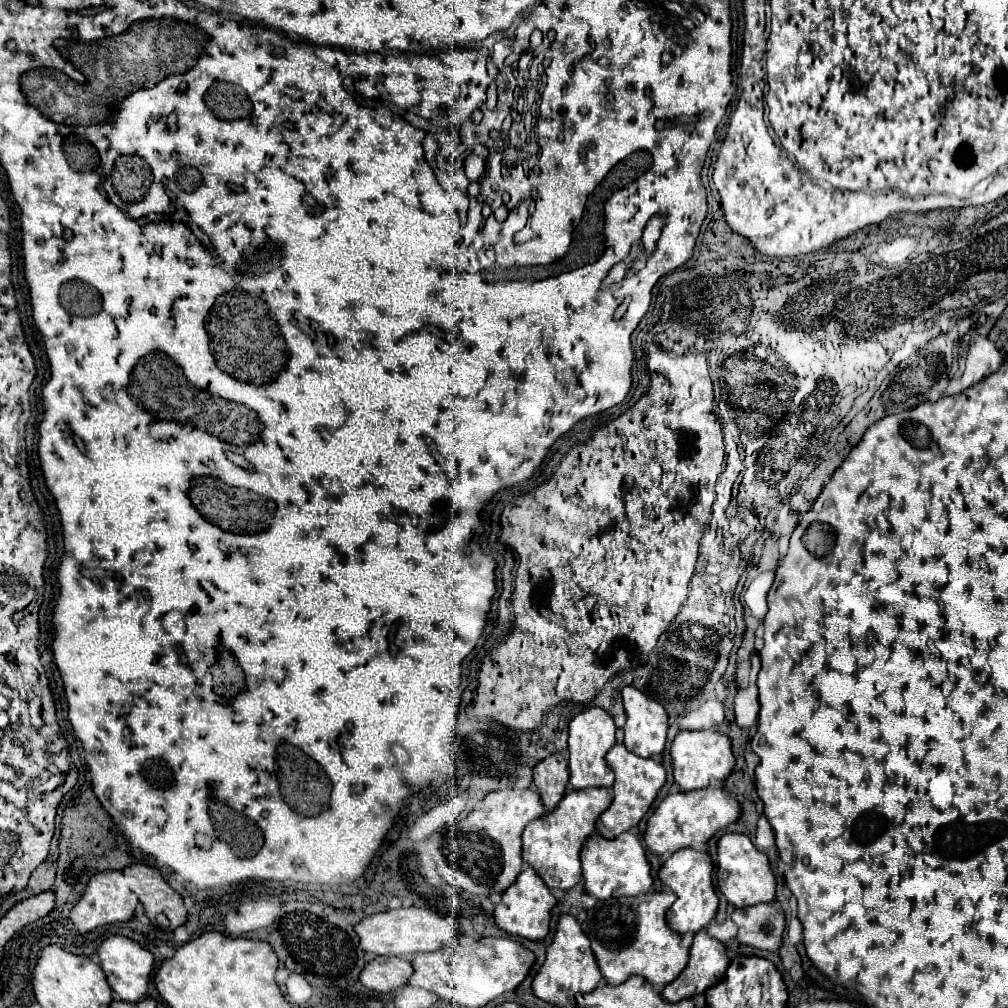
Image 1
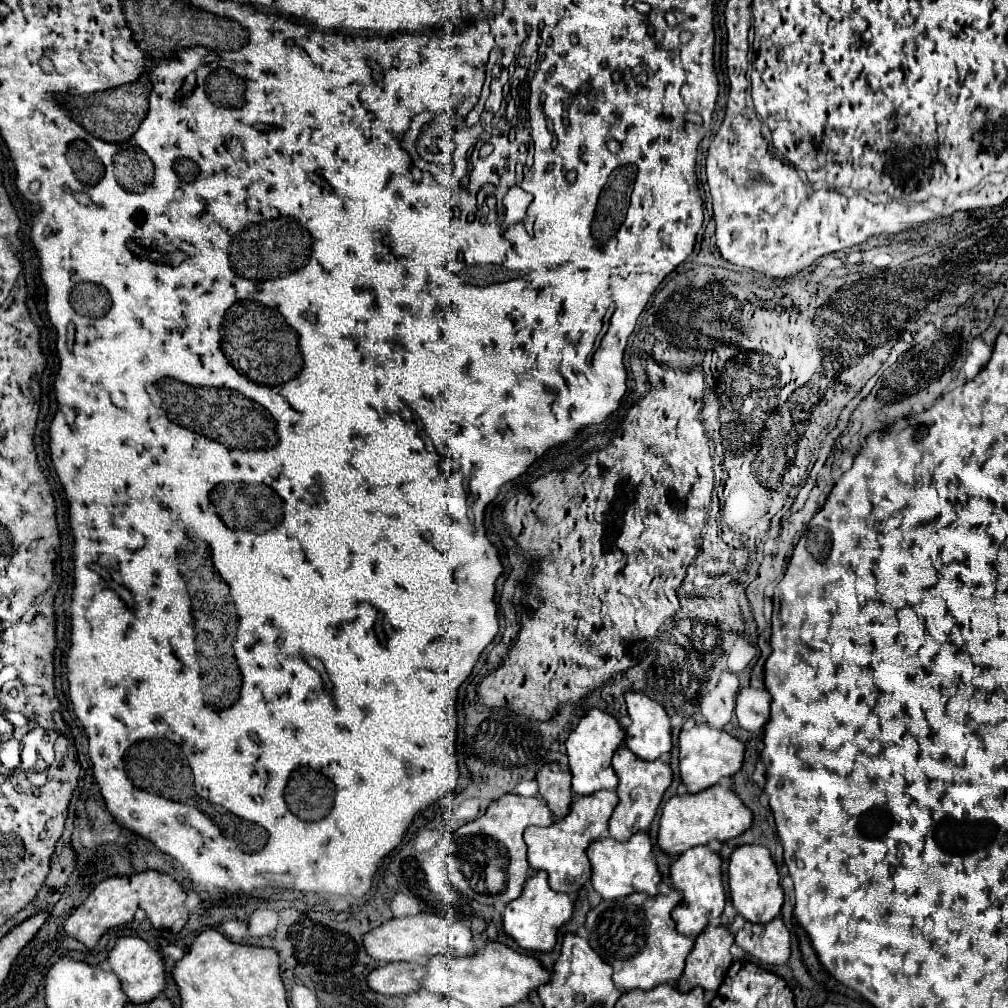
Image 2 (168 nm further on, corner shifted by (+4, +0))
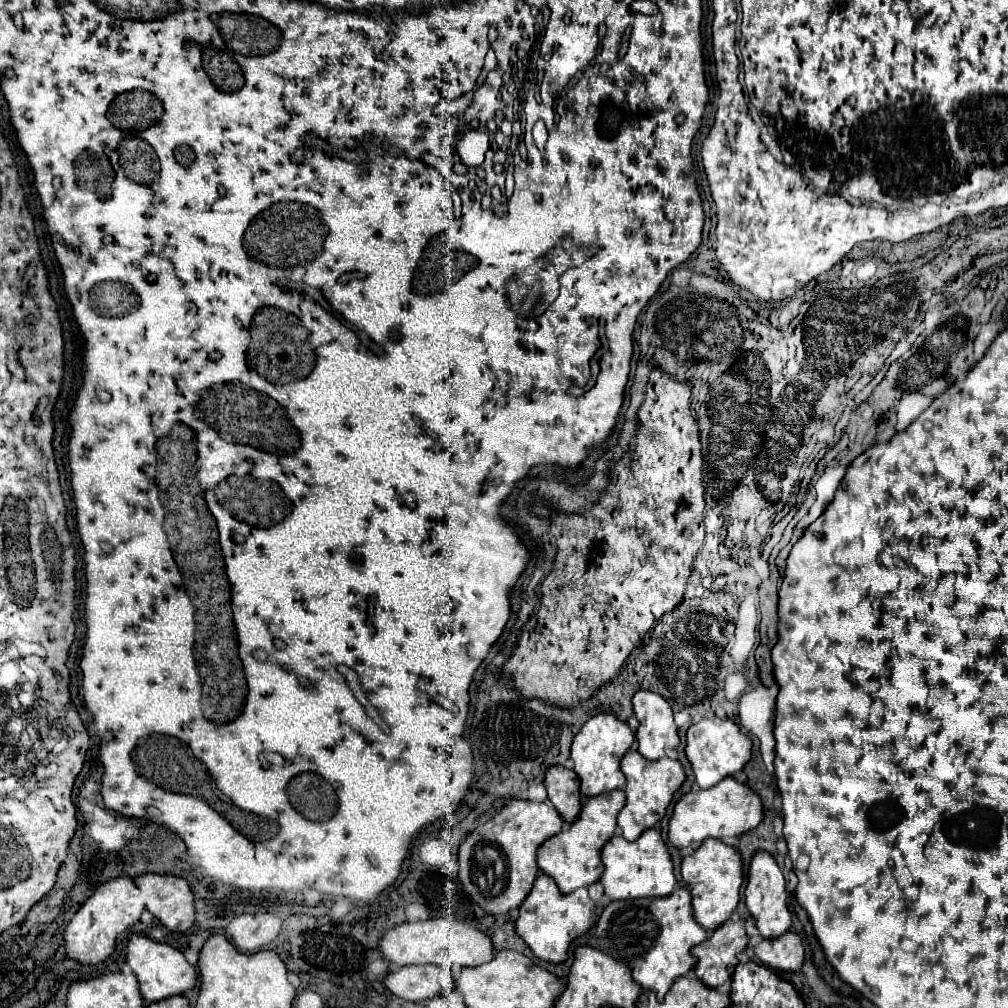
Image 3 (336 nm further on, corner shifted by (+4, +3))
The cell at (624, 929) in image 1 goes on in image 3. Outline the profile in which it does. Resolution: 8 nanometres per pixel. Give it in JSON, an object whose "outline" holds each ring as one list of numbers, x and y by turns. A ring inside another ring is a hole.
{"outline":[[676,889,666,897,646,897,646,899,622,899,622,901,612,901,602,909,598,915,592,935,598,941,598,949,616,961,624,963,632,971,632,979,648,991,664,995,672,981,680,975,686,975,694,967,694,957,690,955,690,949,706,939,706,931,694,921,692,917,692,905,690,905,690,893,688,889]]}

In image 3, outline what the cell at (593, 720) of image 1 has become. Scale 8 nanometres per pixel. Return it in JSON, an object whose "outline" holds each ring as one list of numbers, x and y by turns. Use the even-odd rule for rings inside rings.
{"outline":[[612,713,594,715,582,725,572,743,572,759,574,759,574,771,580,777,580,793,584,797,594,797,624,787,626,777,620,771,620,759,624,757,624,753,630,749,632,743,634,743,634,731]]}

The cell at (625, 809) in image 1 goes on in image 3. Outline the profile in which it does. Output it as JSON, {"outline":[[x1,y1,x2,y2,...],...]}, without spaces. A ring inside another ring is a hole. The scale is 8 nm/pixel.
{"outline":[[632,749,622,757,622,773,626,775,626,789,624,789,626,805,618,815,618,827,624,835,624,839,634,841,642,835,644,829,650,829,666,815,666,807,668,807,672,795,684,783,686,775,682,771,682,765,674,759,662,757,658,761,648,761,638,751,632,751]]}

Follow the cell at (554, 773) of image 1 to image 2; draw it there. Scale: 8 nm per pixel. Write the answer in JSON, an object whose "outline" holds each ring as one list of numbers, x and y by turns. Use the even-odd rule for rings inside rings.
{"outline":[[546,764,542,770,536,774,538,786,540,786,540,796,546,800,548,808,552,814,560,820,570,812,570,804,574,800,572,788,570,788,570,770,562,764]]}

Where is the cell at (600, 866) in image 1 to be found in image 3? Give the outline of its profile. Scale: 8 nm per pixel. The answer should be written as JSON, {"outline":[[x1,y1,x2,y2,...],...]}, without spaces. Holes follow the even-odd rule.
{"outline":[[656,829,644,831,636,841,626,841,620,835,614,835,604,847,602,847,602,865,604,873,600,877,600,883,606,889,606,895,616,899,638,899,638,897,664,897,670,895,674,889,674,867,670,853,666,849,666,843]]}

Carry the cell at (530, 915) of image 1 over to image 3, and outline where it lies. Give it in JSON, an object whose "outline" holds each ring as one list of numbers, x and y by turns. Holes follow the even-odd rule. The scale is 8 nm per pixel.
{"outline":[[538,875,534,881,532,891,528,893,526,901,518,907,518,919,516,919,516,933,526,941,526,945,532,949,532,953,544,961,550,963,562,963,568,959,568,947,570,943,586,933,594,923,594,909,598,905,590,899,586,889,576,889,574,893,560,893,554,879,548,875]]}

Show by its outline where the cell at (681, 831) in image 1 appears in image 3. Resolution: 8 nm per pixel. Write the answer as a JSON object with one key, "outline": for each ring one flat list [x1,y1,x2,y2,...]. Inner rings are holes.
{"outline":[[734,777,722,779,718,785,702,791,690,791,678,799,674,805,672,817,668,821,668,841,682,853,688,855,696,851,704,839,722,839,742,835,754,829,762,821,762,803,760,797,738,783]]}

